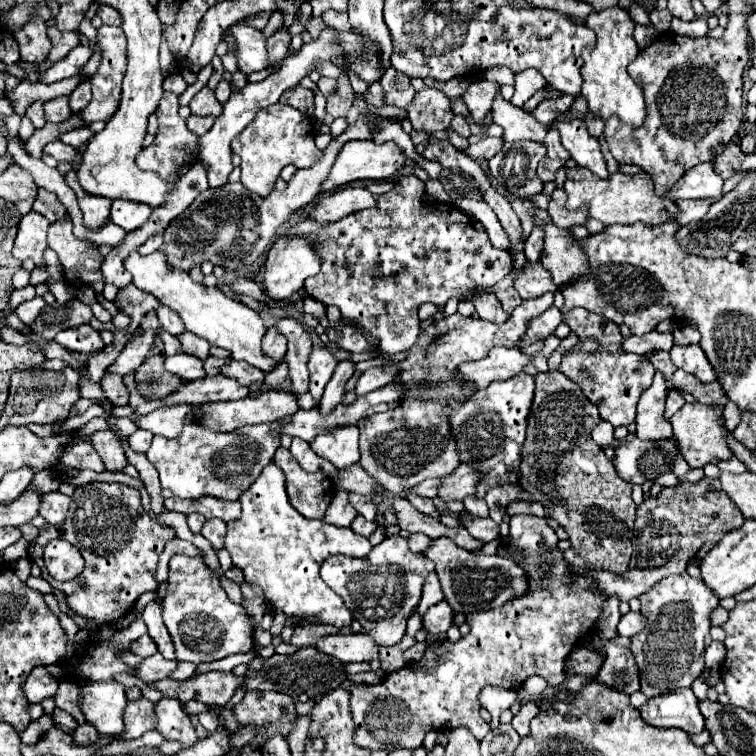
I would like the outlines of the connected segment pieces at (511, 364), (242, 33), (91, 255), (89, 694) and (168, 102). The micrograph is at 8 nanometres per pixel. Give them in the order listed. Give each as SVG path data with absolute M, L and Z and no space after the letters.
M491 348L487 358L479 362L465 362L459 366L459 372L477 388L487 388L493 380L507 380L523 370L529 370L533 360L535 356L523 354L519 348Z
M231 26L231 34L235 36L235 56L243 74L251 74L267 68L267 38L261 30L249 26Z
M67 216L57 220L49 228L47 236L49 248L53 248L63 264L63 274L69 284L73 286L95 286L97 292L103 290L103 276L101 276L101 262L103 256L99 254L95 244L83 242L75 238L73 224Z
M91 684L83 688L83 714L93 722L99 732L121 734L125 730L123 714L127 706L127 694L123 684Z
M165 92L159 102L159 108L155 110L159 118L159 132L155 136L155 142L143 148L141 154L137 156L139 168L153 170L163 180L169 180L169 182L177 182L191 168L191 164L195 162L195 154L197 154L197 136L187 130L186 122L179 118L177 110L179 110L179 104L177 104L175 92Z

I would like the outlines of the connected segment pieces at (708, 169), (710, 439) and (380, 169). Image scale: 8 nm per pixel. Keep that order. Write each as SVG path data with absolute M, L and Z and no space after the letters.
M697 164L689 168L683 178L675 182L675 186L663 194L663 198L679 200L679 198L719 198L723 188L723 178L713 172L713 164Z
M685 404L671 420L673 434L677 440L677 446L687 460L691 468L703 468L705 464L717 464L719 460L729 460L733 458L731 448L727 448L727 428L725 428L725 418L723 418L723 406L713 406L713 404Z
M351 140L347 144L343 144L343 148L339 150L339 156L335 158L335 164L331 166L327 180L323 180L321 192L337 190L337 188L357 182L357 180L389 180L393 174L399 172L403 162L405 162L405 156L395 142L373 144L371 140Z

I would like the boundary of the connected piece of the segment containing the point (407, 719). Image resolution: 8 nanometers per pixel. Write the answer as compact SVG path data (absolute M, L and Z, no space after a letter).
M511 516L511 532L509 542L503 544L507 552L513 554L515 562L523 566L527 574L529 588L523 596L509 600L507 604L485 610L473 612L467 616L467 624L471 632L463 636L459 642L443 642L443 644L429 644L425 656L419 662L407 664L401 670L383 676L383 680L375 686L357 686L351 690L351 712L357 726L355 742L367 750L395 750L395 748L419 748L423 738L429 730L445 730L465 726L473 732L477 740L485 738L489 732L489 724L481 718L481 704L479 692L485 686L499 686L505 690L519 690L521 684L529 676L541 676L549 682L551 688L559 692L541 702L539 708L549 708L553 702L571 702L575 700L575 692L563 690L563 682L567 680L565 674L565 658L569 652L581 642L583 636L595 630L601 606L605 596L593 592L593 580L587 574L575 574L571 564L563 558L563 550L559 550L557 534L547 526L545 518L539 516Z

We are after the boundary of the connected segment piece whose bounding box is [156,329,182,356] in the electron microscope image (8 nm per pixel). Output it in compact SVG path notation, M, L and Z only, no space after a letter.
M158 329L156 332L157 336L164 343L164 353L166 356L172 356L182 352L181 344L177 337L161 329Z

